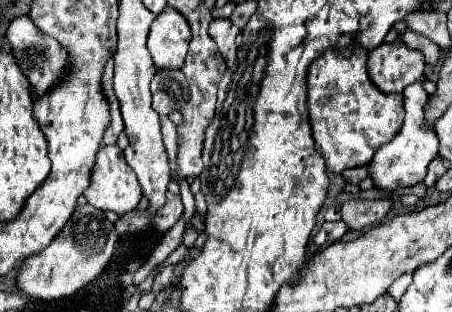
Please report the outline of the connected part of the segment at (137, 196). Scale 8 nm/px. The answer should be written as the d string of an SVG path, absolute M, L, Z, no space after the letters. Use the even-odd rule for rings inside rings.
M104 145L98 149L96 155L96 163L92 167L92 177L90 177L90 185L84 191L84 197L88 199L90 205L102 209L102 211L114 211L118 215L124 215L126 211L136 209L138 201L142 199L142 189L138 185L138 179L134 175L134 171L130 169L130 165L124 159L124 153L118 145Z

